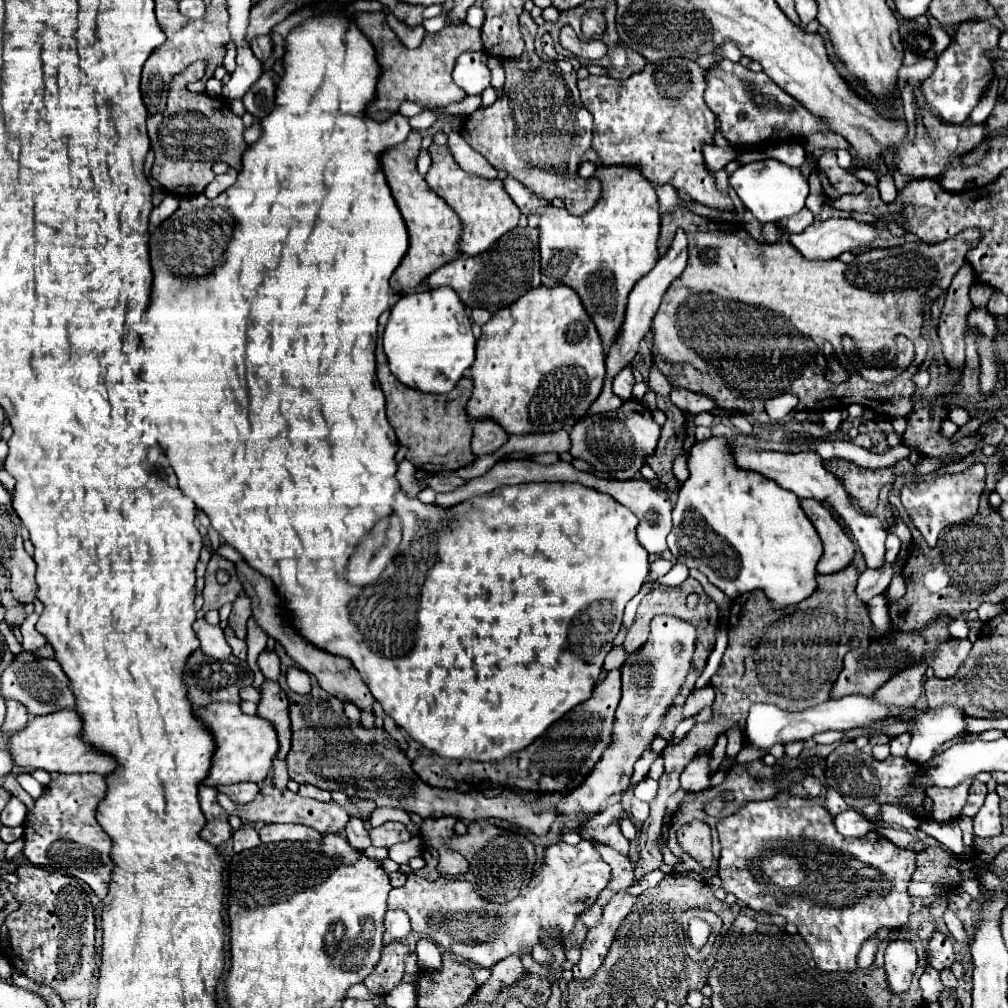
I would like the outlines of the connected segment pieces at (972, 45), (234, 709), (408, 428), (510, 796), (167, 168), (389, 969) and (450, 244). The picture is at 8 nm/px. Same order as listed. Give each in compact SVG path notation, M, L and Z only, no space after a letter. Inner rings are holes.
M962 22L950 42L950 46L936 58L936 68L930 78L920 84L924 102L934 110L934 114L946 124L964 124L972 108L982 98L984 90L994 78L992 62L986 52L998 46L1000 30L988 22Z
M208 704L202 708L194 708L194 716L208 728L216 744L210 772L202 784L218 786L244 780L260 782L266 778L268 770L272 768L272 758L278 752L278 738L274 734L274 726L268 720L242 714L238 704Z
M382 362L376 366L376 374L386 396L386 416L392 424L398 442L408 448L406 460L410 460L418 470L428 470L426 474L444 474L456 472L462 466L468 466L476 460L470 450L472 440L472 424L466 414L466 402L472 394L472 380L468 376L468 384L458 382L452 392L446 396L430 396L426 392L418 392L414 388L406 388L398 382L388 364Z
M312 690L302 696L288 692L288 714L292 722L292 748L288 752L286 764L290 778L298 784L312 784L322 790L340 790L350 798L362 798L374 802L378 808L392 806L406 812L416 812L422 818L442 818L454 816L458 820L480 822L490 818L506 820L512 826L524 828L534 836L546 836L554 812L548 808L560 794L542 794L540 802L524 802L516 792L504 790L494 798L486 798L482 792L454 792L442 788L430 788L410 768L410 760L396 746L394 740L386 740L382 730L364 730L360 724L350 722L344 716L344 704L334 696Z
M194 62L184 72L176 74L170 82L166 112L160 112L148 118L150 146L156 154L152 176L168 192L180 198L202 194L204 192L202 188L206 188L214 180L212 164L216 162L216 144L218 144L218 160L226 162L230 168L238 172L242 168L242 154L248 148L244 140L242 116L236 116L224 98L210 96L206 92L194 94L186 88L190 82L196 82L202 76L204 76L202 62ZM216 122L218 122L218 134L216 134ZM178 128L186 128L186 130L178 132Z
M406 942L386 944L382 948L380 962L372 970L372 974L364 980L364 986L378 996L386 996L388 992L392 992L404 976L404 958L408 952L410 948Z
M412 130L404 142L384 150L380 156L380 164L382 164L382 170L386 174L386 182L392 190L392 196L394 196L396 206L398 206L398 210L406 222L408 236L410 236L408 252L390 278L390 286L396 294L414 292L418 282L422 282L428 274L432 274L434 270L438 270L446 262L460 256L458 240L460 240L460 232L462 232L460 230L462 222L454 214L454 210L448 208L448 204L444 200L440 200L440 196L434 194L428 188L426 180L418 174L416 158L420 154L420 142L422 142L420 132Z

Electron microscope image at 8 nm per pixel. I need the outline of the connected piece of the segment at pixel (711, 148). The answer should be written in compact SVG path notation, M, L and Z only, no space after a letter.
M704 144L702 154L704 154L706 168L712 174L716 170L724 168L728 162L732 162L736 158L736 152L732 152L732 148L720 148L720 146L714 146L714 144Z

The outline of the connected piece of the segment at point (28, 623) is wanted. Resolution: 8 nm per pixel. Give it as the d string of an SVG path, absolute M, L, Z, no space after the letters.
M32 612L30 616L26 616L26 620L24 620L22 626L20 626L22 646L24 646L24 650L30 650L30 652L32 652L32 650L38 650L40 646L46 644L46 636L36 630L36 622L38 622L38 614Z

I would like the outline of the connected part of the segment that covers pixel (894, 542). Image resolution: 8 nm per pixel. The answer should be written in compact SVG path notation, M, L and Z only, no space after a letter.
M888 534L888 538L886 538L886 564L896 560L898 550L900 550L900 540L894 534Z

